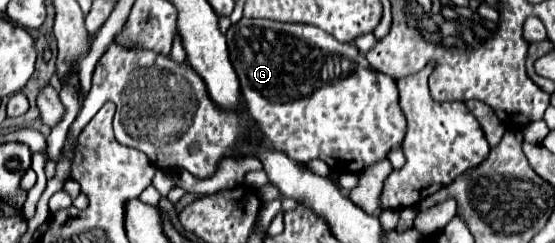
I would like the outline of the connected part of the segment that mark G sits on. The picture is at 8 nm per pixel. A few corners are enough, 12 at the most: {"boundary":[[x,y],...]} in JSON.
{"boundary":[[307,23],[225,33],[247,111],[297,161],[399,147],[397,85]]}

